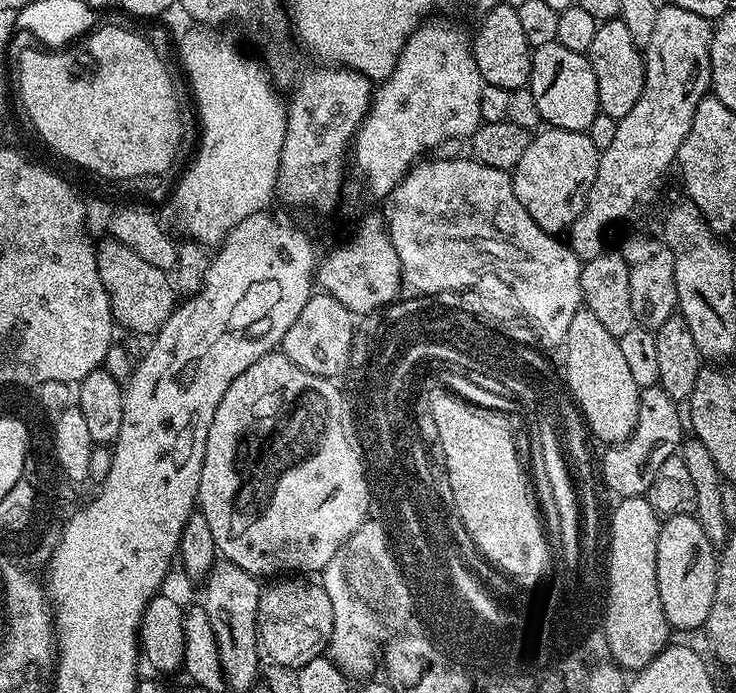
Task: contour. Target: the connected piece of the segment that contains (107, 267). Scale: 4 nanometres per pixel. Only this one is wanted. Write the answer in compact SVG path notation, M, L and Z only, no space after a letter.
M111 236L96 244L95 261L102 286L106 286L106 294L110 298L113 321L119 327L121 324L126 331L137 332L145 338L159 332L166 318L170 318L170 314L178 307L178 293L169 273L163 268L152 266L132 248Z

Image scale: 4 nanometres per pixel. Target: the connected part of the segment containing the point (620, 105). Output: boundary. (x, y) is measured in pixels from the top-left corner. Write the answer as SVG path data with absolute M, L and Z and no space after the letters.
M619 18L597 23L594 42L586 55L592 61L594 78L598 82L600 111L615 120L626 118L644 89L644 57L634 38L630 38L630 30L626 30Z

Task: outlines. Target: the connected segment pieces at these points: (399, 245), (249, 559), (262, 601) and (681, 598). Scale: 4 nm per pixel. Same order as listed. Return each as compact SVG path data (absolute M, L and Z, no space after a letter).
M424 158L413 164L390 197L392 213L386 219L388 237L398 250L400 271L405 285L420 294L434 294L448 284L446 276L477 276L479 273L499 273L512 280L522 290L523 309L530 298L540 298L544 316L562 316L562 330L570 330L570 322L582 308L582 262L563 239L542 230L518 202L512 177L494 166L479 164L471 158L442 160Z
M283 351L267 352L254 366L250 366L238 378L230 382L230 390L222 394L218 410L214 410L214 422L210 422L210 434L206 438L206 454L202 462L202 474L198 482L198 511L206 518L214 534L216 551L227 563L246 570L257 578L276 578L281 574L308 574L304 572L323 573L324 567L338 554L338 550L364 525L365 484L360 473L360 455L356 452L354 442L348 436L348 429L340 420L339 404L341 398L335 397L336 385L329 377L310 374L302 366L294 366Z
M292 576L283 580L269 583L272 585L260 593L257 618L260 651L267 661L298 670L327 649L333 632L333 606L321 583Z
M695 515L670 516L660 525L658 534L658 594L662 598L662 610L666 610L669 629L688 632L691 628L703 629L706 618L710 614L710 606L714 602L714 586L716 585L717 549L702 534L702 526Z

